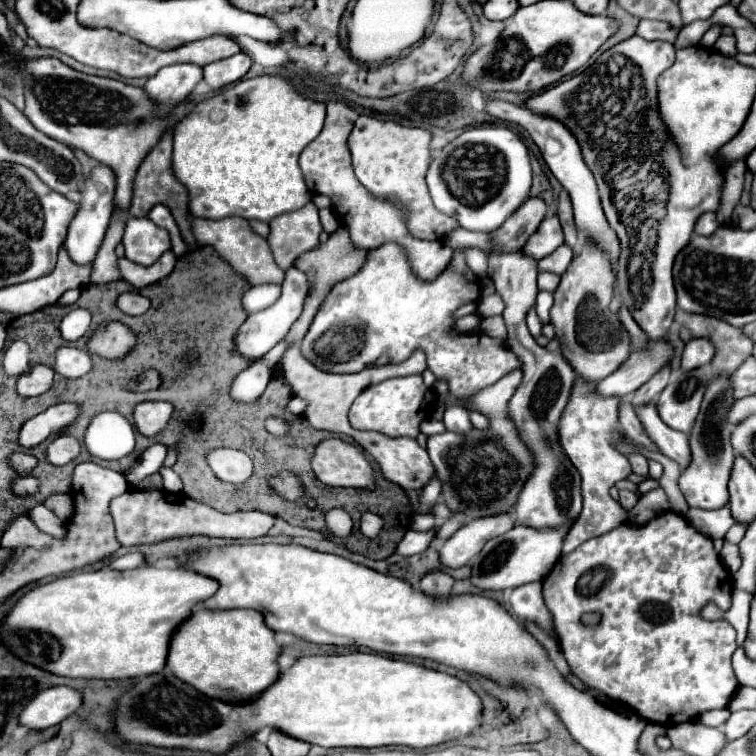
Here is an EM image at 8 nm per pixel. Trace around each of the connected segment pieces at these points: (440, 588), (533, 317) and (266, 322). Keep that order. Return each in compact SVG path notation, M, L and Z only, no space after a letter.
M436 569L436 571L428 571L422 577L418 589L426 591L428 595L446 595L446 593L450 593L452 585L454 585L454 579L448 573Z
M535 306L530 309L526 317L526 323L531 335L538 338L542 335L542 323L537 316Z
M288 267L286 269L286 279L282 283L282 295L280 299L264 309L264 311L258 311L254 315L248 315L248 319L240 325L240 329L236 331L234 335L234 345L236 345L236 353L248 361L252 359L260 359L264 353L268 353L278 341L282 341L286 337L286 333L290 331L292 323L298 319L298 315L302 313L302 303L304 303L304 297L308 293L308 281L306 281L306 275L298 269L298 267Z

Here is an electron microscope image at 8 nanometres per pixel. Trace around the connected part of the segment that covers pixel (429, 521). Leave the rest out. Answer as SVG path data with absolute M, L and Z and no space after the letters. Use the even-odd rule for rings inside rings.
M416 514L413 517L411 528L416 529L417 531L427 531L428 529L432 529L432 527L438 527L437 523L438 519L431 514Z

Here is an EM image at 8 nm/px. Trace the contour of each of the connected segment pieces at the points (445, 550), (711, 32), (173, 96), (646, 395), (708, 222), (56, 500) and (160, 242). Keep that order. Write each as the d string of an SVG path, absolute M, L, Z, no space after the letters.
M504 511L496 515L476 517L462 525L440 549L440 559L446 567L462 567L466 565L482 547L486 541L504 535L516 525L514 511Z
M714 25L712 26L701 38L700 45L702 47L711 48L718 37L721 35L722 25Z
M178 63L162 67L154 77L146 81L142 89L150 97L150 101L158 103L156 107L162 107L160 111L166 115L170 113L172 107L182 103L200 81L202 81L202 69L190 63Z
M668 363L668 365L664 365L664 367L654 375L654 379L650 379L650 381L644 383L638 391L634 391L634 395L630 395L630 401L634 403L634 407L638 405L638 401L650 401L650 399L654 399L654 397L666 387L666 383L668 383L668 379L670 379L670 371L672 371L672 365Z
M704 213L704 215L696 221L694 235L712 235L716 229L718 229L716 215L714 215L714 213Z
M52 493L52 495L44 501L44 505L46 505L56 517L60 517L60 519L64 519L64 521L72 517L74 501L72 501L72 497L70 497L68 493Z
M129 218L126 223L125 232L122 239L125 248L125 257L134 259L138 265L152 265L158 257L172 249L170 245L170 235L166 229L156 227L154 223L150 223L147 218Z

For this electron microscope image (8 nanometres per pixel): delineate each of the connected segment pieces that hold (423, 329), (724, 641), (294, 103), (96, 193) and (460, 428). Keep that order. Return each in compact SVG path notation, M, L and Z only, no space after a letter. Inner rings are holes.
M386 243L368 251L366 263L356 275L330 289L302 339L300 351L302 357L326 373L358 373L370 365L402 363L420 349L428 357L428 369L436 377L448 379L452 397L470 397L494 385L504 373L520 367L504 341L479 332L450 335L452 313L460 305L476 301L478 295L478 277L466 267L462 249L454 251L446 273L424 283L410 271L402 247Z
M664 511L656 517L652 517L650 521L646 521L644 525L636 525L636 523L622 523L618 527L614 527L612 531L596 537L596 539L588 539L586 543L582 543L580 547L576 547L576 551L570 551L566 555L562 555L556 565L552 567L552 571L544 577L542 581L544 589L542 589L542 595L544 595L544 601L546 601L546 607L552 611L554 615L554 625L556 625L556 631L558 631L558 637L560 637L560 649L562 653L566 655L566 661L570 663L570 667L574 667L574 675L594 687L594 689L600 689L602 693L610 695L612 699L618 699L626 705L630 705L632 709L636 709L646 721L650 723L656 723L656 725L662 725L662 727L672 727L672 725L678 725L678 723L684 723L684 721L692 721L696 719L700 713L704 711L710 711L710 709L720 709L720 707L726 707L730 703L730 695L734 697L734 693L738 691L738 679L736 679L736 673L732 669L732 655L734 651L738 649L738 643L736 643L736 629L720 619L720 621L706 621L700 617L700 609L708 603L708 601L714 601L722 611L730 609L730 595L732 595L732 575L728 573L728 569L722 565L714 545L712 545L712 539L698 533L694 527L690 527L690 523L674 513L674 511ZM588 611L598 611L602 613L602 621L596 625L596 627L584 627L580 623L580 617Z
M262 75L262 77L254 77L254 79L248 79L248 81L238 81L234 87L198 103L188 115L186 119L178 121L174 125L174 153L172 153L172 169L174 169L174 175L176 179L186 185L188 189L188 209L192 215L196 217L204 217L204 219L224 219L224 217L244 217L246 221L262 221L262 223L270 223L274 217L282 215L282 213L292 213L292 211L298 211L302 209L310 199L310 191L308 187L304 185L304 179L302 179L302 173L300 173L300 167L298 167L298 157L302 153L302 149L312 143L318 133L322 131L322 123L324 123L324 117L326 117L326 105L324 103L316 103L316 101L308 101L308 99L302 99L284 79L280 77L274 77L274 75Z
M100 163L92 169L90 177L80 185L80 203L78 203L78 211L74 215L74 219L70 221L68 225L68 235L66 235L66 249L70 253L70 259L74 263L80 263L80 265L86 265L86 263L92 263L94 257L96 257L96 251L104 239L104 233L106 233L106 227L108 227L108 221L110 221L110 215L112 215L112 209L114 209L114 191L116 191L116 175L114 171Z
M448 405L442 421L444 421L444 425L446 425L448 431L458 433L458 435L464 435L464 433L468 433L468 431L474 429L474 425L470 421L470 411L468 409L462 409L462 407Z

